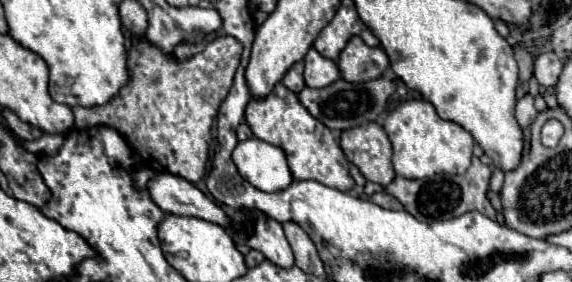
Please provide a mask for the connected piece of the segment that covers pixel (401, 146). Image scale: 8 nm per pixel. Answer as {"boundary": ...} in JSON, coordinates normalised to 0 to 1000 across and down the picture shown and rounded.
{"boundary":[[[715,355],[694,376],[670,440],[687,511],[687,596],[705,631],[747,631],[760,617],[809,617],[827,553],[827,482],[795,433],[764,411],[747,355]]]}

